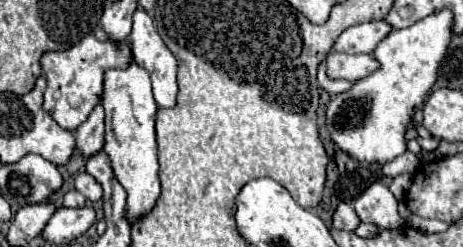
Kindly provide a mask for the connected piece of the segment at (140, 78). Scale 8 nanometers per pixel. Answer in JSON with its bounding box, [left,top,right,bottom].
[102,60,160,222]

